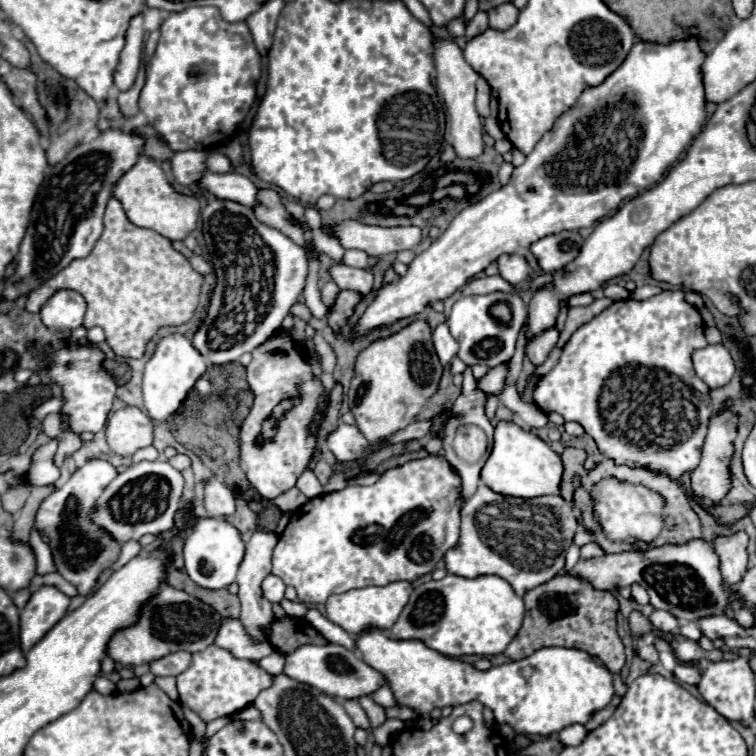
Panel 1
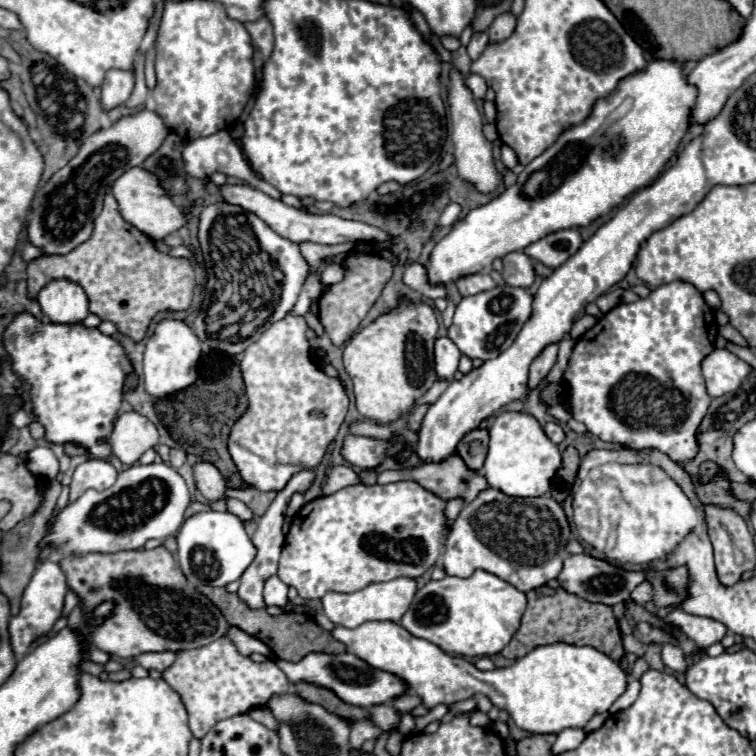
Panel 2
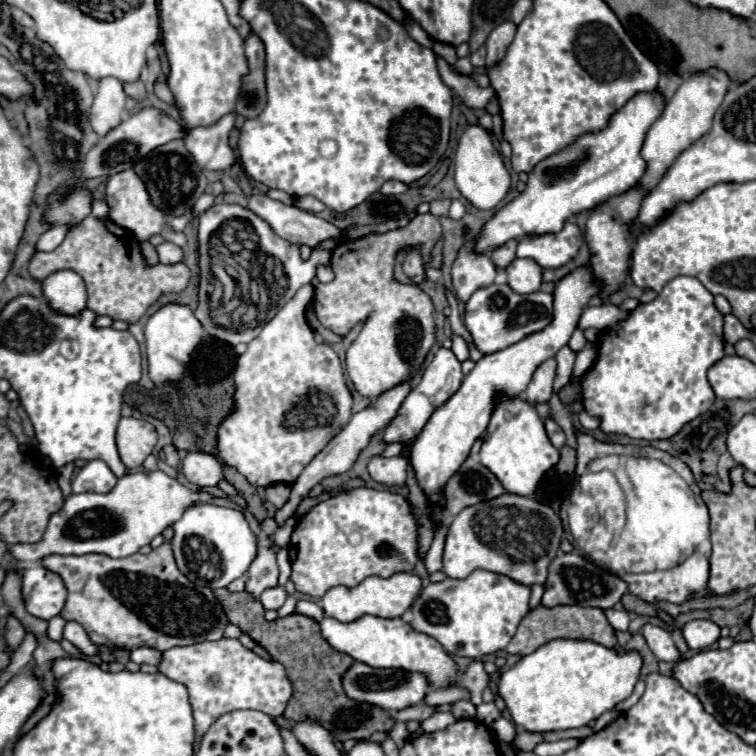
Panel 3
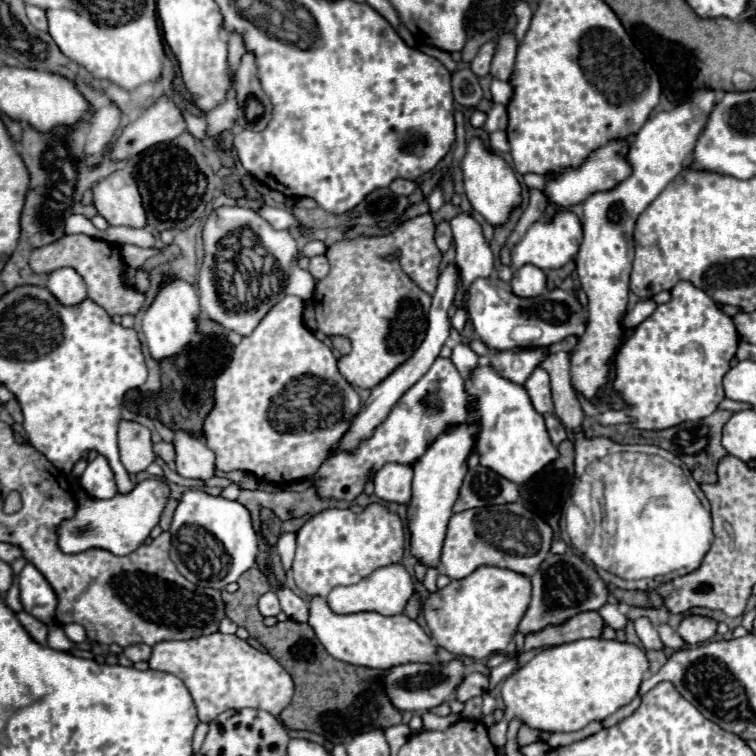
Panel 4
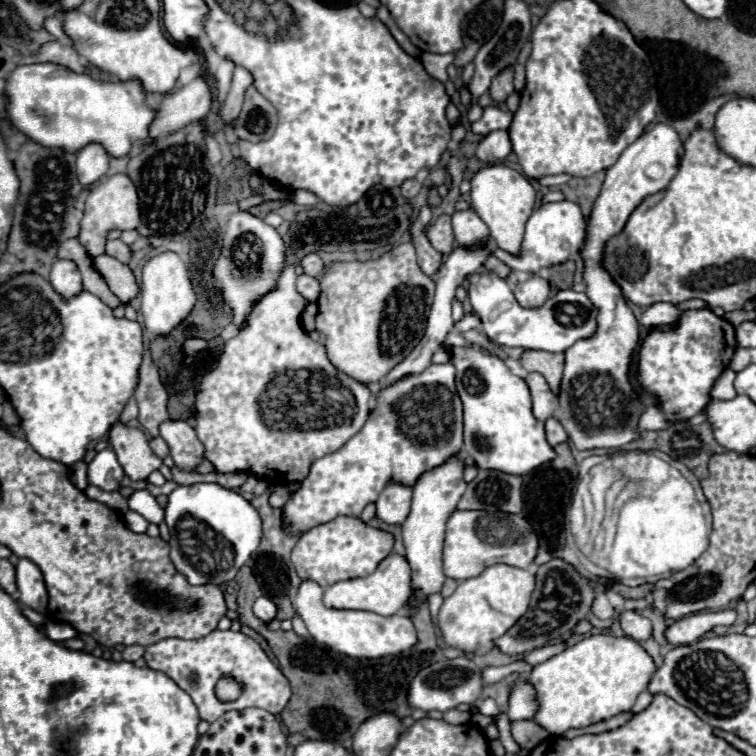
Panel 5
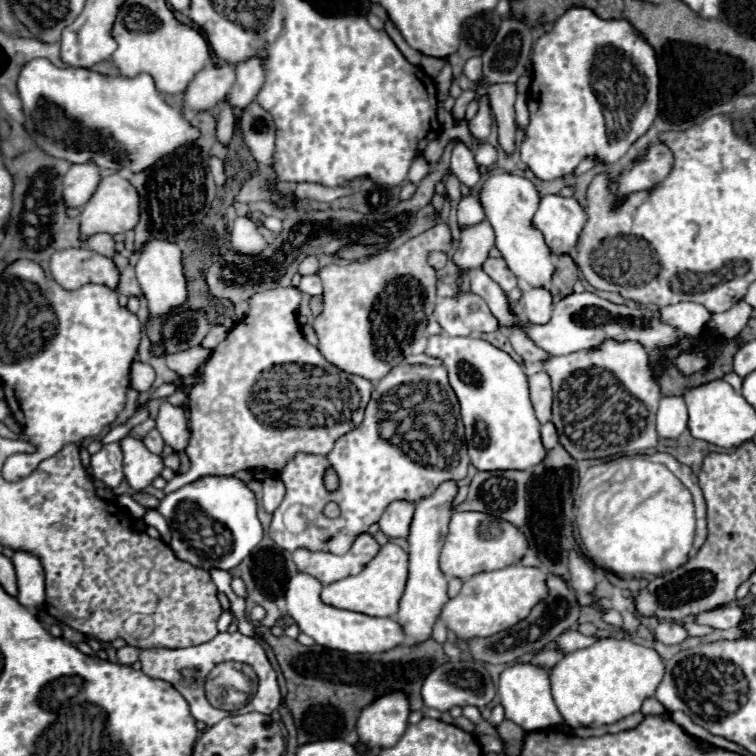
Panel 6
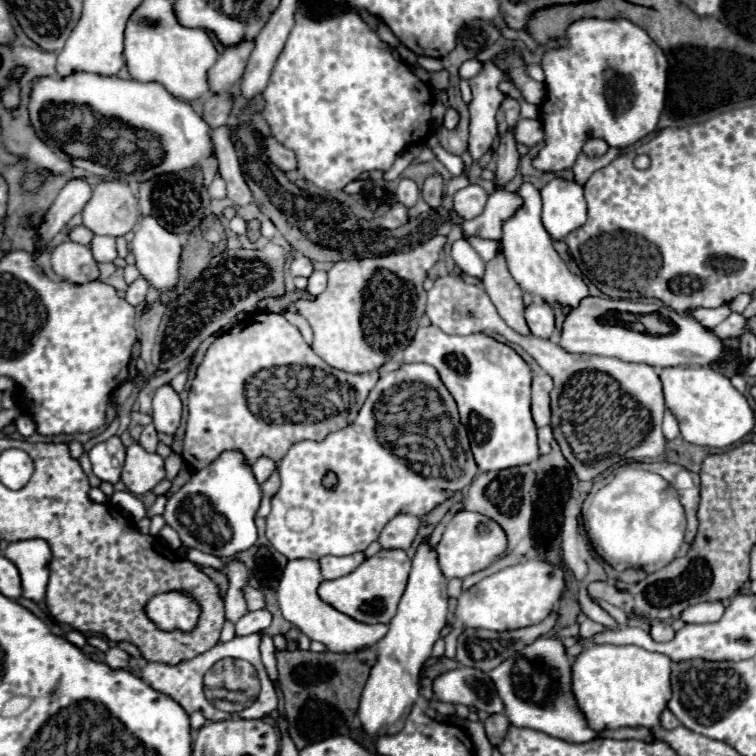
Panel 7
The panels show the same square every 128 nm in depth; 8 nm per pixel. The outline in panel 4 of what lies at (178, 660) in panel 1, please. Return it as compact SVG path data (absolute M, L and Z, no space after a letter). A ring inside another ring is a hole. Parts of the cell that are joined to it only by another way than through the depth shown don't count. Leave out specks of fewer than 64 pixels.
M134 644L134 646L124 648L124 654L126 654L132 662L140 662L140 660L148 660L148 658L150 658L152 648L146 646L146 644Z

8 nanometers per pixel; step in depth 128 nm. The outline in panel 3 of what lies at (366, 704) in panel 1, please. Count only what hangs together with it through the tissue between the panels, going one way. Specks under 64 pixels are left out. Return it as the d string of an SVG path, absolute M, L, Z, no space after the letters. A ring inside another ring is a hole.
M414 704L414 706L408 706L400 712L394 712L392 718L396 722L408 722L408 720L416 720L416 722L424 722L428 716L432 716L434 708L432 706L424 706L424 704Z

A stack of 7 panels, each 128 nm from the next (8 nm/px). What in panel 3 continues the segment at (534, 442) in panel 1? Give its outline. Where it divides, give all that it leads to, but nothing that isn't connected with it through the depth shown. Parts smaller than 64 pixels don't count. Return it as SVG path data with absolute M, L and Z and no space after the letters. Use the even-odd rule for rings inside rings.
M502 398L490 418L488 432L482 438L480 462L500 480L500 484L504 484L504 490L510 494L532 496L542 476L556 466L558 460L560 452L550 444L544 422L536 410L520 398Z

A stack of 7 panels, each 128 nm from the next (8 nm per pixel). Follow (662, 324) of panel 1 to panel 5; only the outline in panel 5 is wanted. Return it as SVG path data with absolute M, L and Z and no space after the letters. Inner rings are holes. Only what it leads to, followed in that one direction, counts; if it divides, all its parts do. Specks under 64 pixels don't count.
M710 308L684 310L674 326L656 326L642 340L638 354L638 376L636 376L638 384L650 396L656 398L656 404L660 406L666 420L690 420L692 416L696 416L700 410L706 408L710 400L710 390L718 380L718 376L730 364L736 346L738 344L734 336L734 326L728 320L718 318Z

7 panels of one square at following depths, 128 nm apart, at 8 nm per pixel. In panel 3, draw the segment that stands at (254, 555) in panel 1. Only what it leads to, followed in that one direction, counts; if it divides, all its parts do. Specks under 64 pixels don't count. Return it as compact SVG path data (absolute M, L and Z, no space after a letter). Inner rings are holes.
M404 382L404 384L400 384L400 386L396 386L396 388L388 390L388 392L384 392L380 398L376 398L376 400L372 402L372 406L364 408L362 412L358 412L358 414L354 414L354 416L350 418L350 422L328 442L328 446L308 464L308 468L304 468L304 472L302 472L302 474L296 478L296 482L290 486L290 496L288 496L288 500L284 502L282 508L278 508L278 510L274 512L274 520L276 520L276 524L278 524L280 528L282 528L284 522L296 512L298 504L308 496L308 492L310 492L318 482L322 482L322 480L328 478L328 476L342 474L342 472L350 470L350 466L354 464L358 452L370 442L370 438L372 438L378 430L382 430L382 428L396 416L398 408L400 408L400 404L404 402L404 398L408 396L408 392L410 392L410 384ZM270 536L258 540L258 556L248 568L246 574L246 592L254 598L260 598L262 588L276 586L278 582L278 564L276 564L276 546Z

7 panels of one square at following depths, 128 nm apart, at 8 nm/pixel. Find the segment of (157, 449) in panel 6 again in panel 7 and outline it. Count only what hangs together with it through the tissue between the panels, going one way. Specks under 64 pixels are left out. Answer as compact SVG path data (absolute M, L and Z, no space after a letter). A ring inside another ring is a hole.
M150 424L150 426L146 426L146 428L142 430L142 436L140 436L138 444L140 444L144 450L148 450L148 452L156 452L156 446L158 446L158 434L156 434L154 424Z

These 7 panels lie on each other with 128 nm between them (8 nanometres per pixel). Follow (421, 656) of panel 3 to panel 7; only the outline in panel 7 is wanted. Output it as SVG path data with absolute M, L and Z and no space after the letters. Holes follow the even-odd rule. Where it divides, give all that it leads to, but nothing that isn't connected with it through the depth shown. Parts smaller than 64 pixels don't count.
M290 560L284 568L280 586L278 586L278 604L288 622L292 622L300 632L304 632L310 640L322 642L332 652L356 652L360 648L372 648L378 640L382 640L388 632L386 624L360 624L350 616L338 612L330 604L322 602L316 594L318 584L322 582L320 566L316 560Z

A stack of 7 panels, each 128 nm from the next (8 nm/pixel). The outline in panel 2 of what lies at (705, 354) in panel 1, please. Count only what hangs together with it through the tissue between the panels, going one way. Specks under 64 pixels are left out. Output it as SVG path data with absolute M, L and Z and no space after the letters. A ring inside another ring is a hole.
M714 348L702 360L702 376L706 380L706 388L712 398L734 392L736 388L740 388L742 380L748 374L750 366L724 348Z

